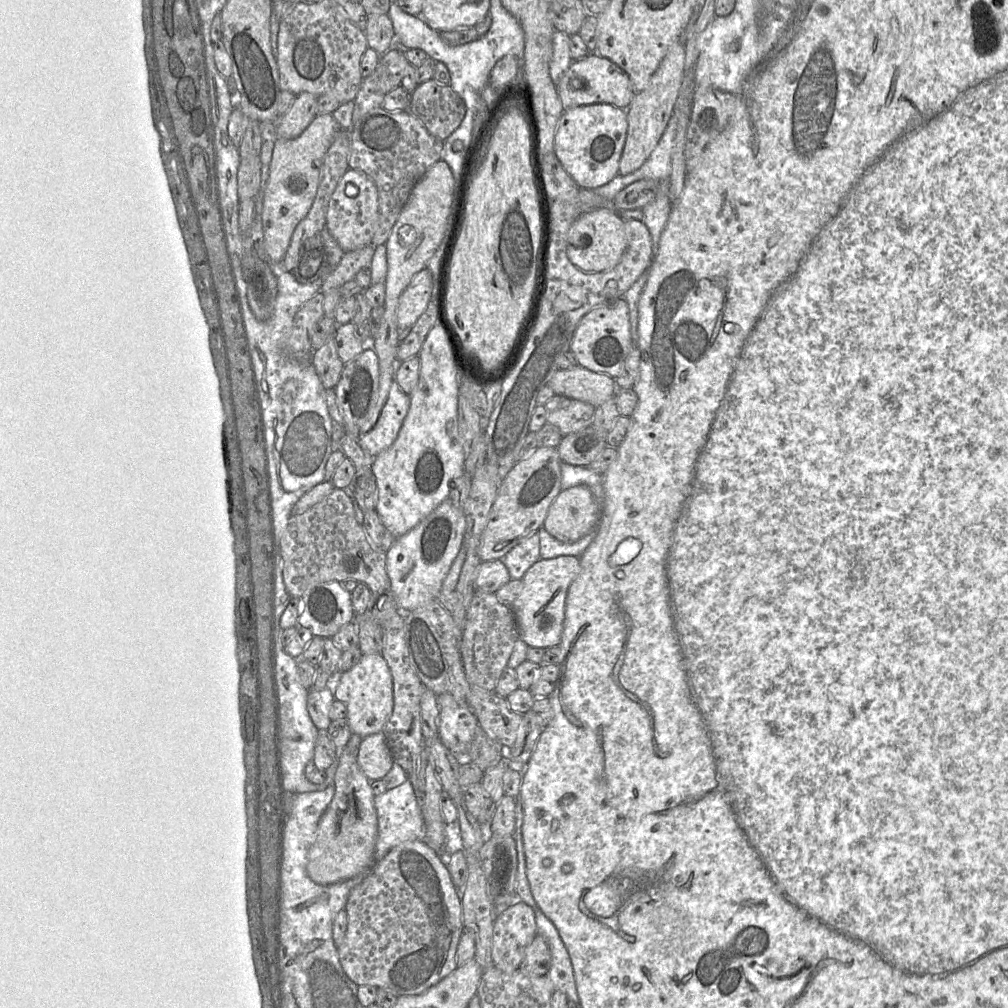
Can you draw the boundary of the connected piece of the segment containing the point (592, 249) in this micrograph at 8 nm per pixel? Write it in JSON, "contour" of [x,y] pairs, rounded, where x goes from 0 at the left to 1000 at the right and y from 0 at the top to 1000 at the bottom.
{"contour":[[[597,204],[575,213],[565,224],[563,232],[563,255],[580,270],[596,270],[609,265],[621,246],[620,219],[606,204]]]}

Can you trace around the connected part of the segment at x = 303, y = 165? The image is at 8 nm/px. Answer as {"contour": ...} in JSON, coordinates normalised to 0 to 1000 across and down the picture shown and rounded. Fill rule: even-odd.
{"contour":[[[319,113],[313,114],[296,136],[275,137],[260,206],[262,244],[269,261],[280,261],[291,230],[306,212],[316,185],[321,156],[337,129],[338,125],[328,113]]]}

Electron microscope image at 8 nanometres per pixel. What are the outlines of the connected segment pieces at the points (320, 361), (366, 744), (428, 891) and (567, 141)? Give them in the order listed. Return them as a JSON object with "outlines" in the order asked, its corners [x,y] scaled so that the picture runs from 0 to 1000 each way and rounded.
{"outlines":[[[[331,333],[325,336],[318,345],[310,349],[310,361],[320,384],[323,387],[331,386],[341,365],[333,348]]],[[[380,727],[358,732],[354,754],[358,765],[365,774],[380,774],[391,758]]],[[[420,832],[401,835],[390,840],[381,850],[374,852],[368,863],[346,886],[342,905],[344,923],[338,938],[334,938],[336,952],[343,967],[355,978],[368,977],[389,984],[394,989],[416,987],[446,967],[454,958],[452,943],[457,927],[461,924],[458,911],[456,884],[451,880],[441,852],[429,843]]],[[[585,103],[561,109],[552,126],[550,152],[575,187],[590,188],[613,173],[622,128],[621,109],[605,103]]]]}

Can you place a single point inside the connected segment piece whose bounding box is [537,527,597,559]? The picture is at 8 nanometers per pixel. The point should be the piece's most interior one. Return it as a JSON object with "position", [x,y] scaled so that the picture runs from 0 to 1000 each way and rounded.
{"position":[546,543]}

